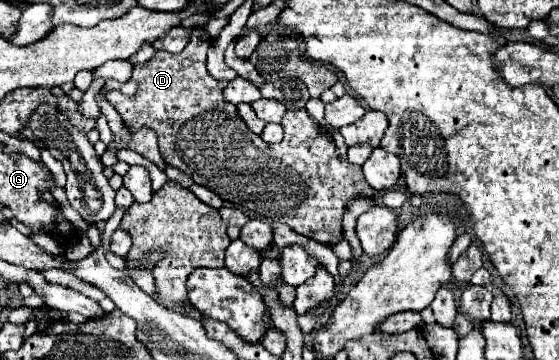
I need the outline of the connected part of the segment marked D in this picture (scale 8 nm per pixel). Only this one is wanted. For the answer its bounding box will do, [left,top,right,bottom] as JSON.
[107,34,373,244]

